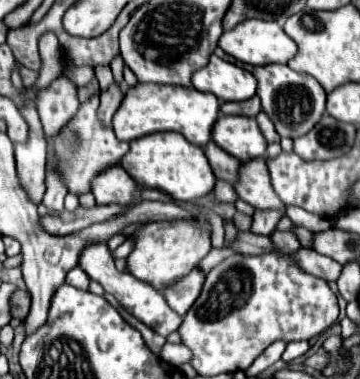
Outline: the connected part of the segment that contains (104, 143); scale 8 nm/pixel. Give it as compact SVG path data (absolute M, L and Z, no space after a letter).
M99 96L81 104L77 116L51 140L51 146L59 160L59 168L65 176L67 188L69 188L69 192L73 192L77 196L91 192L91 178L95 174L99 174L103 168L117 164L123 158L123 154L127 154L127 150L129 150L127 142L121 142L115 138L113 128L101 126L101 122L97 120L97 106L99 106Z

